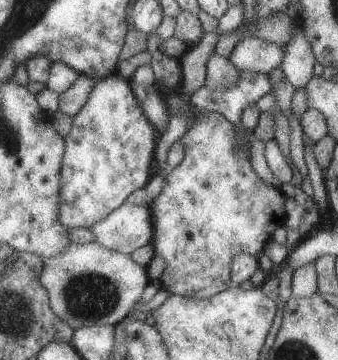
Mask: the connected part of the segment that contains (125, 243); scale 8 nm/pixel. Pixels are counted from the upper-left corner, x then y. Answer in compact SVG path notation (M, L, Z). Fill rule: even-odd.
M122 203L89 227L95 236L94 241L108 250L129 255L133 250L150 243L153 218L149 207Z

